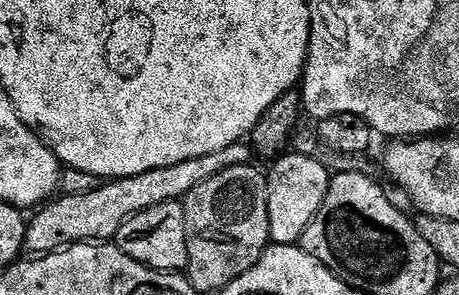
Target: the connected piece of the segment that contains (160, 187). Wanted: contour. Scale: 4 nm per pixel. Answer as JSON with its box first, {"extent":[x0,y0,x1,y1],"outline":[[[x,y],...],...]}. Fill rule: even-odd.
{"extent":[24,141,253,256],"outline":[[[247,141],[235,142],[230,144],[230,148],[222,148],[219,152],[209,152],[207,156],[198,156],[194,160],[182,160],[182,164],[154,168],[133,178],[105,181],[96,191],[64,194],[33,213],[37,214],[28,222],[24,241],[27,253],[43,256],[55,254],[57,250],[67,250],[82,242],[107,243],[115,239],[117,232],[134,216],[138,216],[138,212],[146,212],[146,208],[154,208],[158,204],[180,202],[190,192],[194,192],[198,184],[214,180],[214,176],[218,176],[218,172],[226,172],[226,168],[249,165],[253,158],[253,147]]]}

